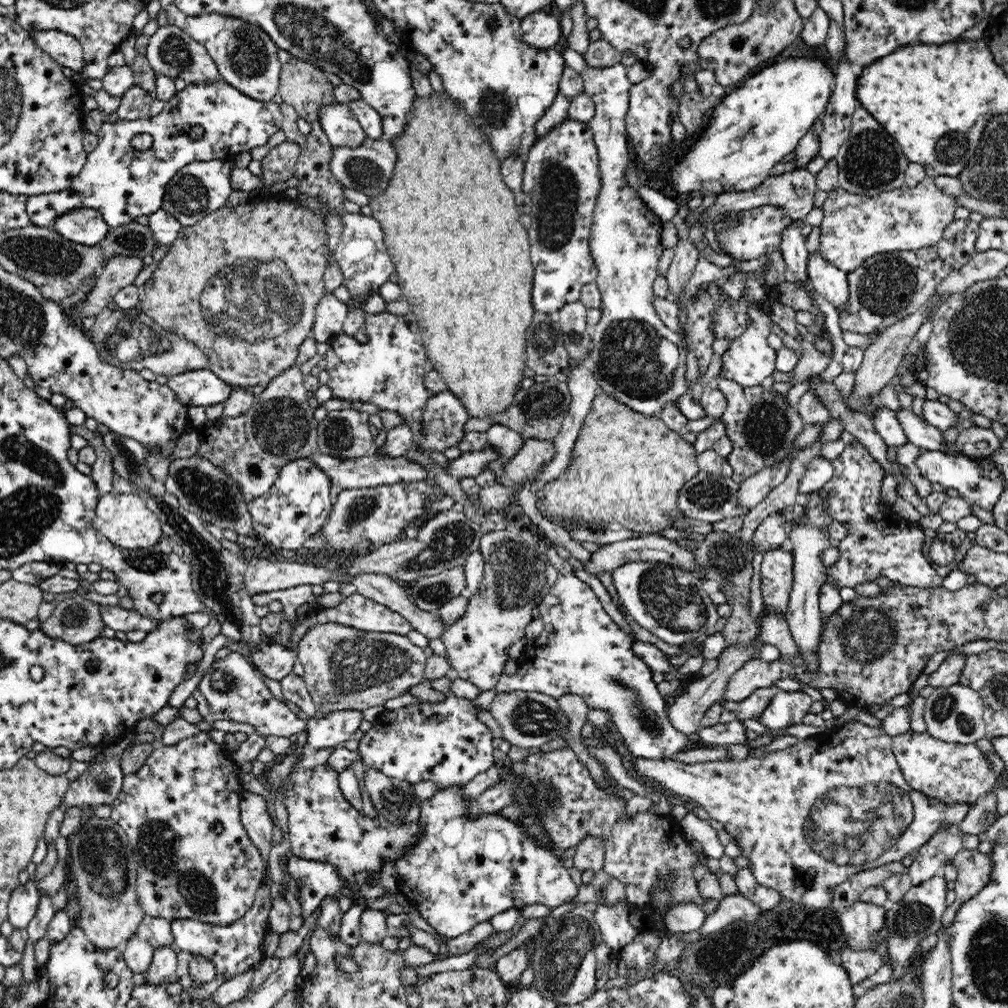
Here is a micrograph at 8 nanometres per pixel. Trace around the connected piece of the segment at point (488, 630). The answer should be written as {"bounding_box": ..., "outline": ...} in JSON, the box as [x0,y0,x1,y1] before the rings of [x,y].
{"bounding_box":[440,529,558,693],"outline":[[[493,529],[484,533],[479,550],[485,562],[479,594],[470,598],[463,618],[448,625],[440,639],[459,678],[474,684],[481,693],[496,688],[504,663],[510,659],[504,650],[524,637],[534,606],[554,587],[558,572],[528,532]]]}

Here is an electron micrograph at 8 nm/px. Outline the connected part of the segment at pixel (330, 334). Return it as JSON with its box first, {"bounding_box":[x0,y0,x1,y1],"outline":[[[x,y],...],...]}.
{"bounding_box":[311,293,348,344],"outline":[[[325,293],[315,310],[315,321],[311,330],[312,338],[316,340],[317,344],[330,343],[334,337],[342,334],[341,330],[347,316],[348,303],[339,301],[333,294]]]}

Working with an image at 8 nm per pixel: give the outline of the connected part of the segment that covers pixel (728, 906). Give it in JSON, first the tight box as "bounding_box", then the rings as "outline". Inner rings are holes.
{"bounding_box":[697,894,762,935],"outline":[[[740,894],[723,895],[717,909],[705,916],[702,926],[697,931],[701,935],[707,935],[734,921],[754,922],[758,920],[761,910],[762,908],[752,900]]]}

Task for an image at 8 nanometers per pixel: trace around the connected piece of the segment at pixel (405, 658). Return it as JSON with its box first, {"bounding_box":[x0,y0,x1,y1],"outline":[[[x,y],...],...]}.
{"bounding_box":[297,624,426,714],"outline":[[[340,624],[314,626],[297,642],[297,659],[304,667],[308,693],[316,710],[330,714],[337,710],[366,710],[384,705],[387,700],[402,696],[414,686],[425,682],[426,655],[423,648],[414,645],[406,635],[374,633],[356,630]]]}

